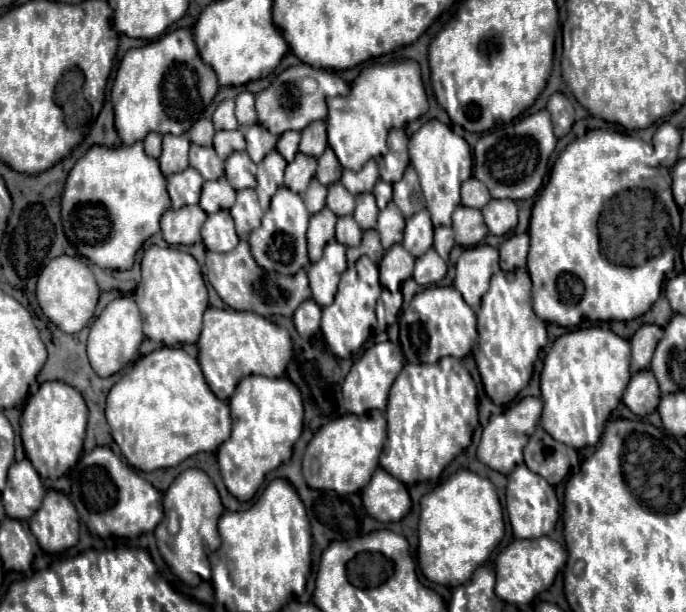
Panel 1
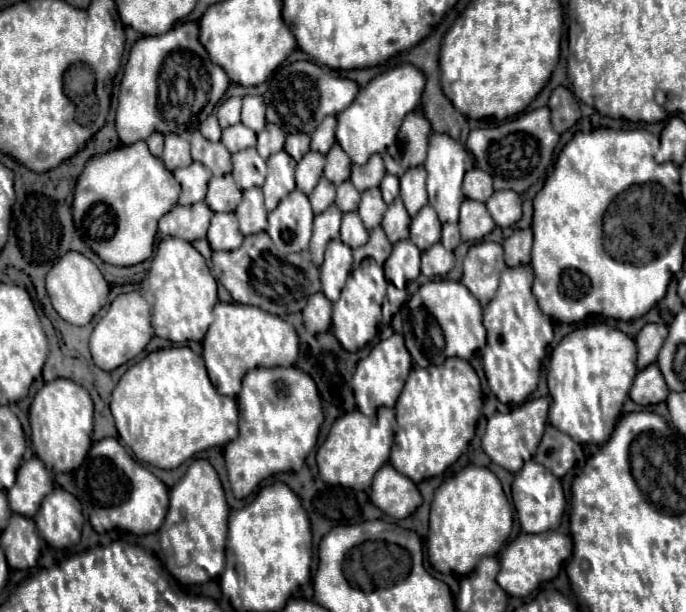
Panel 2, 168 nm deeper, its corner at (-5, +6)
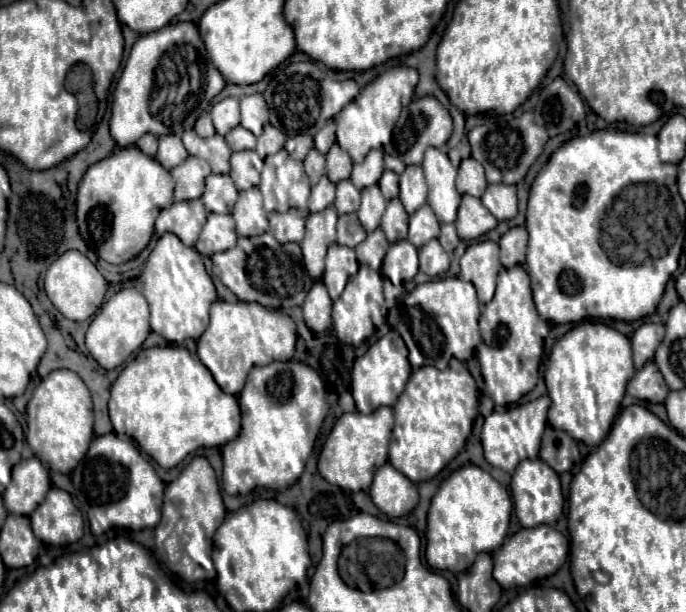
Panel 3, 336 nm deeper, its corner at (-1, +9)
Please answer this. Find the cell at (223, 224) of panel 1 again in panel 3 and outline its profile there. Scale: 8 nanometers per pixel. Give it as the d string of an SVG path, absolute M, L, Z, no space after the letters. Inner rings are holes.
M211 212L207 216L207 222L201 230L201 236L195 244L195 248L205 254L211 256L215 252L223 252L233 248L233 244L237 242L237 232L235 232L235 220L231 214L215 214Z

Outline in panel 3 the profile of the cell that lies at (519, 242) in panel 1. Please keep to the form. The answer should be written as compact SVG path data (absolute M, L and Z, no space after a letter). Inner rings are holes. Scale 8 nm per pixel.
M525 226L511 228L499 240L501 246L501 264L511 268L517 264L525 264L525 250L527 250L527 232Z

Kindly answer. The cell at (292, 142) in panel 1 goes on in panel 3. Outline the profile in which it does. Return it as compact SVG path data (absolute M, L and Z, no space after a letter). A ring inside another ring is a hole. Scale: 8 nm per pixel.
M305 134L289 138L287 144L285 144L285 150L287 150L293 158L297 158L297 160L303 160L311 148L313 148L313 138L311 138L311 136L305 136Z

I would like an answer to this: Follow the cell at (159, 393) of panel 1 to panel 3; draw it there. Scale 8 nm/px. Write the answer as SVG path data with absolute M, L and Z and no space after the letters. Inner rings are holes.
M183 346L141 350L111 386L108 410L114 431L135 438L163 468L177 466L197 448L227 444L241 428L237 398L221 392L211 372Z

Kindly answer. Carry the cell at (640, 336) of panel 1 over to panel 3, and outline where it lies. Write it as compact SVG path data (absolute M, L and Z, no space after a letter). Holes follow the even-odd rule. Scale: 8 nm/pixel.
M645 322L635 330L635 334L631 338L635 368L641 368L645 362L653 360L653 354L657 350L657 346L661 344L663 336L665 336L665 326L663 324Z

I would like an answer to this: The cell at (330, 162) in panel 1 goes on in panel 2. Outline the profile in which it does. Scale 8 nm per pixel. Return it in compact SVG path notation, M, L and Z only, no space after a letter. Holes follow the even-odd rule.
M333 145L331 151L327 153L327 165L325 165L325 177L331 183L343 183L349 179L349 171L351 171L351 159L349 155L345 155L345 151L339 145Z

